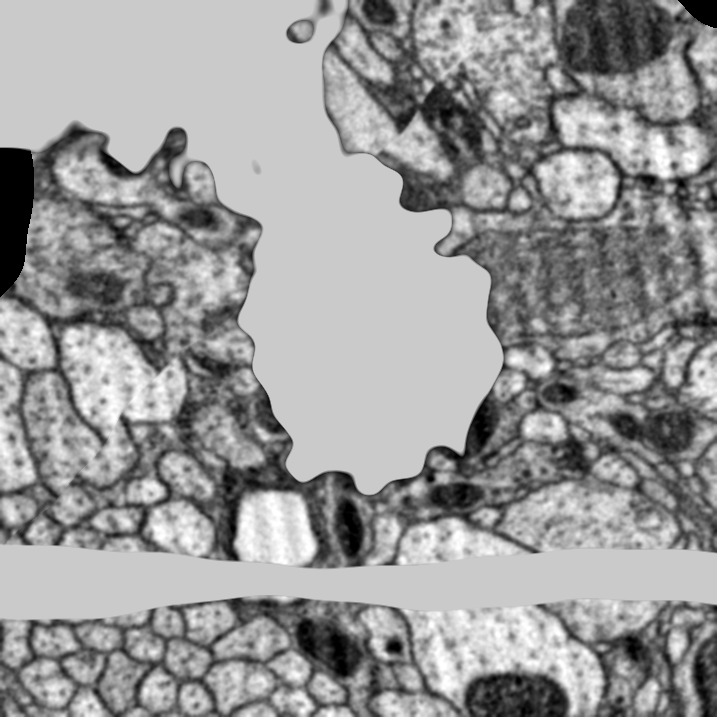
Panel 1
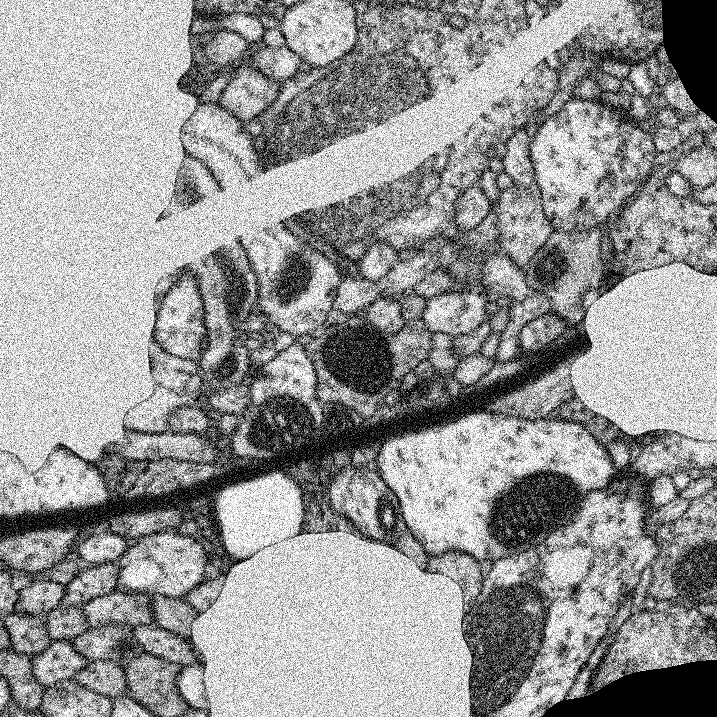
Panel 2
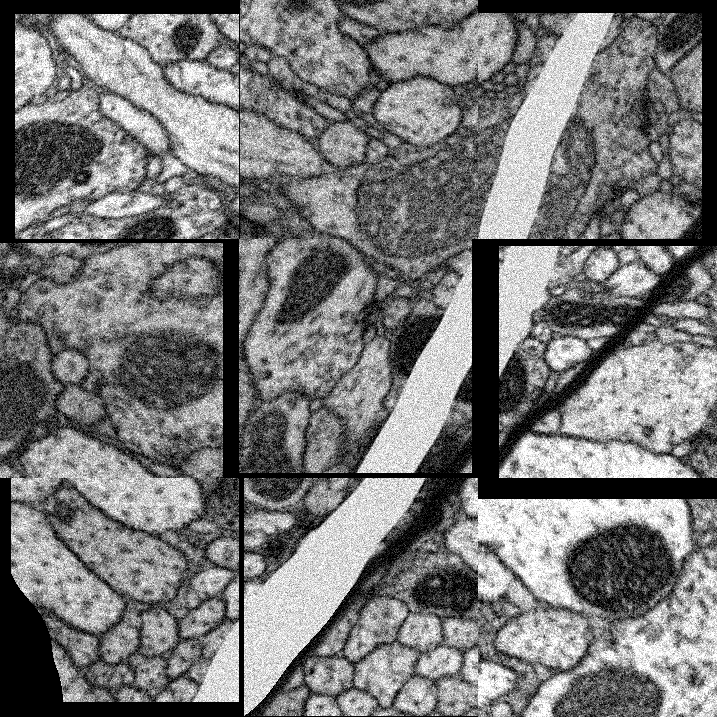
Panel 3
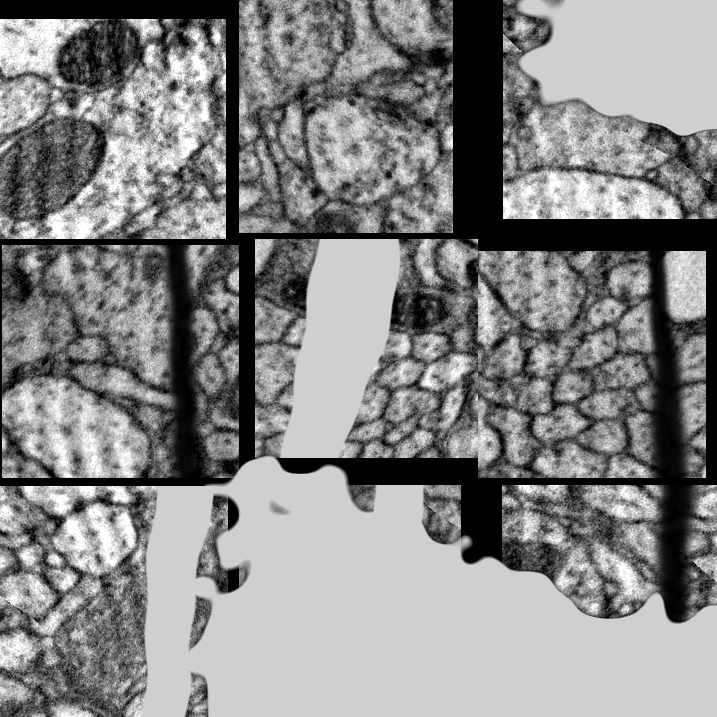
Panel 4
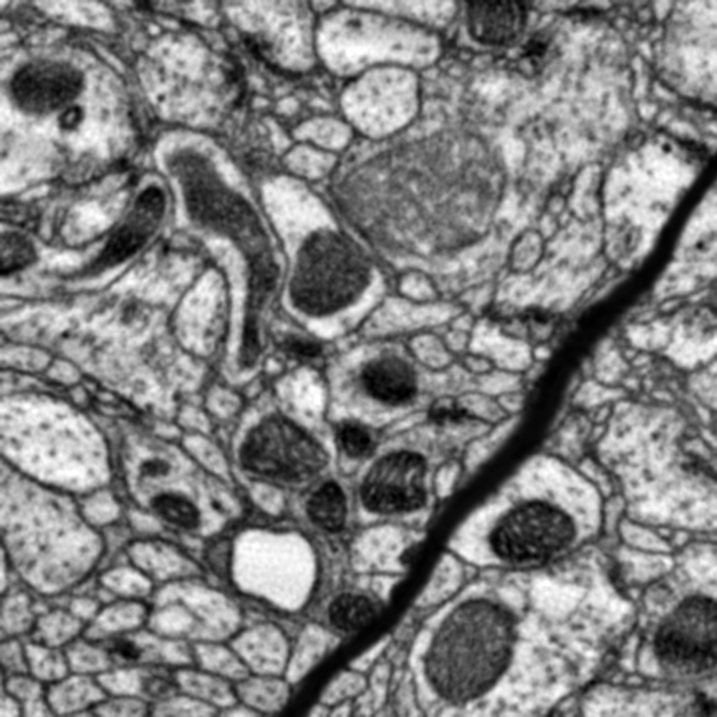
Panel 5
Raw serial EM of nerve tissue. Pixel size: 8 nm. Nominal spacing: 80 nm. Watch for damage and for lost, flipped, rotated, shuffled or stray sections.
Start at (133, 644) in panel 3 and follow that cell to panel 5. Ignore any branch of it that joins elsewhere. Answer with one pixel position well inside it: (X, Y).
(14, 618)

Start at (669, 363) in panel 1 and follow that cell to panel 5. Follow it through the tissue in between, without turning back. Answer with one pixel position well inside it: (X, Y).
(583, 202)

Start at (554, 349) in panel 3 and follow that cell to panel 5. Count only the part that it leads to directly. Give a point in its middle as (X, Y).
(507, 354)

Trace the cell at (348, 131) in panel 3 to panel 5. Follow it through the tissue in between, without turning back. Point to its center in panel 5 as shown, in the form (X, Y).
(309, 162)

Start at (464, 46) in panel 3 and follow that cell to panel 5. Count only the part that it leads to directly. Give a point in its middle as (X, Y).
(346, 42)

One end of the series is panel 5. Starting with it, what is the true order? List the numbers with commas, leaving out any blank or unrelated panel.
5, 2, 4, 1, 3

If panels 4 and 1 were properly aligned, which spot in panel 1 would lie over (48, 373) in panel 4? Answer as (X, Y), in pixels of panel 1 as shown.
(105, 321)

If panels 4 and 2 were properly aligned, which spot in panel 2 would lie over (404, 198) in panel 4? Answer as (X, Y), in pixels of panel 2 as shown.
(624, 214)

